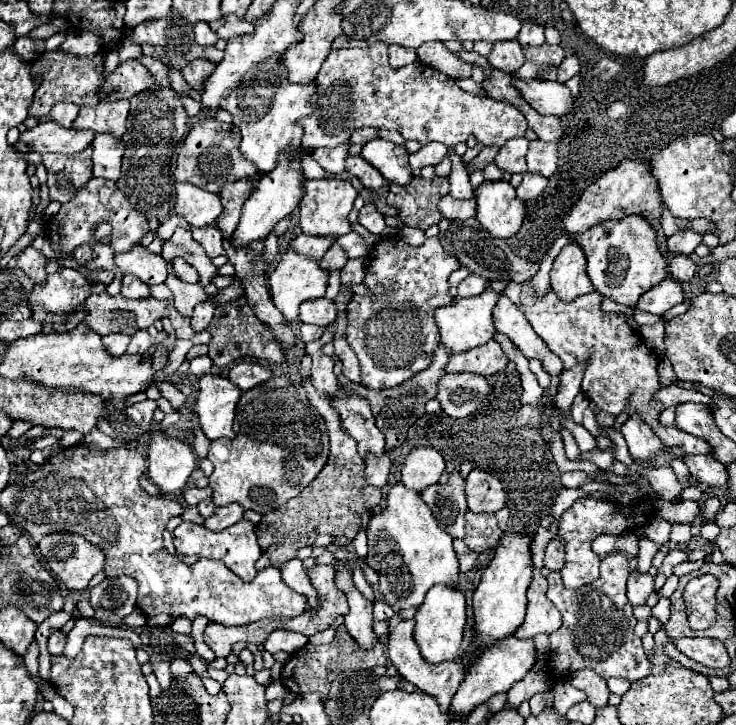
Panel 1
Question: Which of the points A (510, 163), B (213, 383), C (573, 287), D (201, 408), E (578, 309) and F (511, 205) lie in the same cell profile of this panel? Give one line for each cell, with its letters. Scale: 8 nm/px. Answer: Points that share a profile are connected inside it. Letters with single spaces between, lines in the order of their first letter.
A
B D
C
E
F

